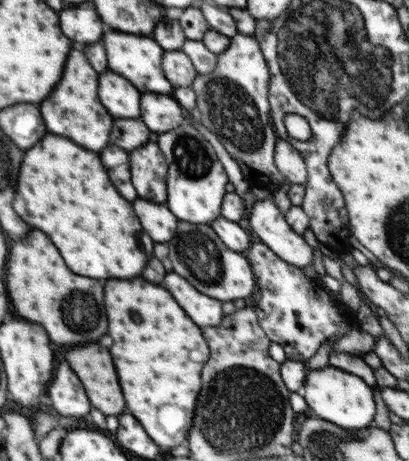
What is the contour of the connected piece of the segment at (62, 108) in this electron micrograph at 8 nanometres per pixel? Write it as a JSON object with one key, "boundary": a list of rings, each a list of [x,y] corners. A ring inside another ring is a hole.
{"boundary":[[[71,50],[57,92],[41,102],[41,112],[45,112],[45,124],[49,124],[51,134],[69,136],[69,140],[77,140],[77,144],[93,152],[99,152],[109,144],[109,132],[113,128],[113,118],[97,98],[97,76],[99,74],[91,68],[85,54],[81,50]]]}

